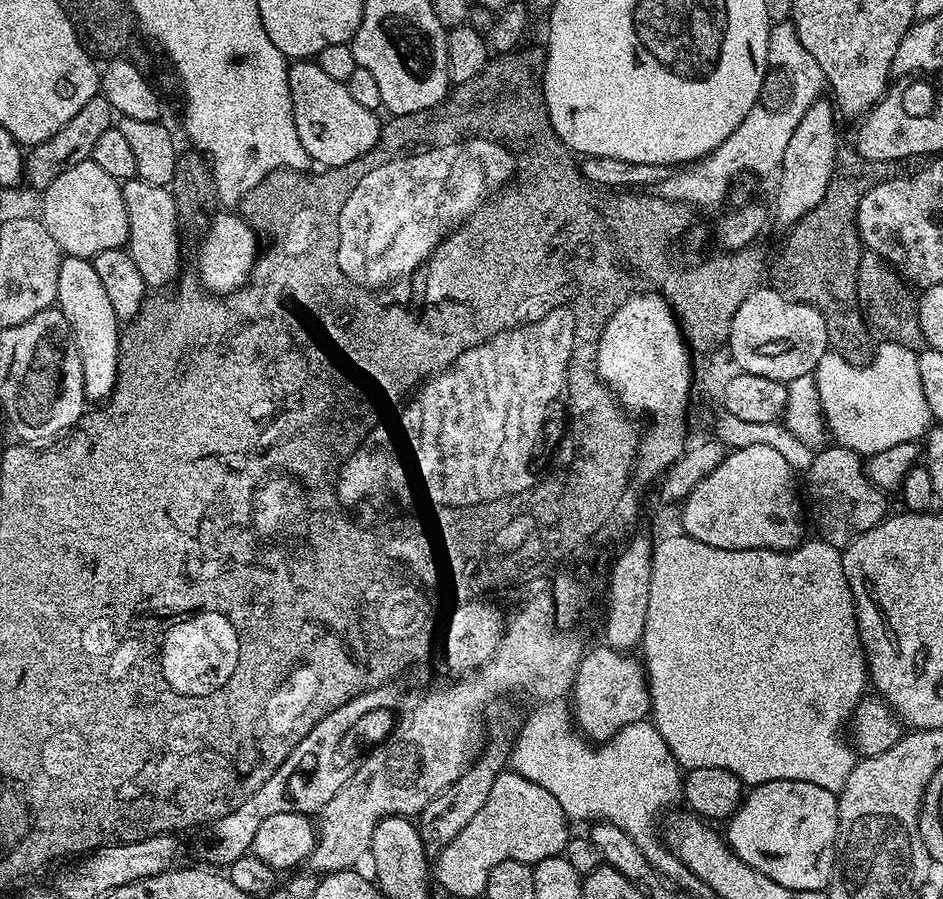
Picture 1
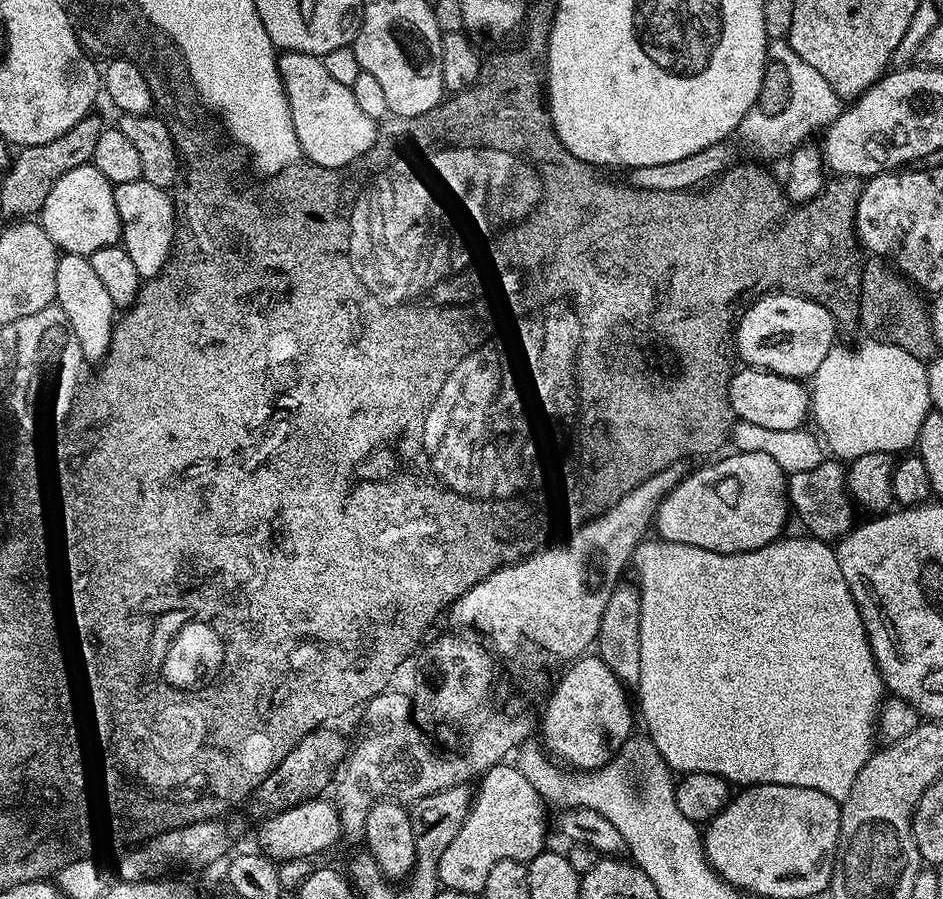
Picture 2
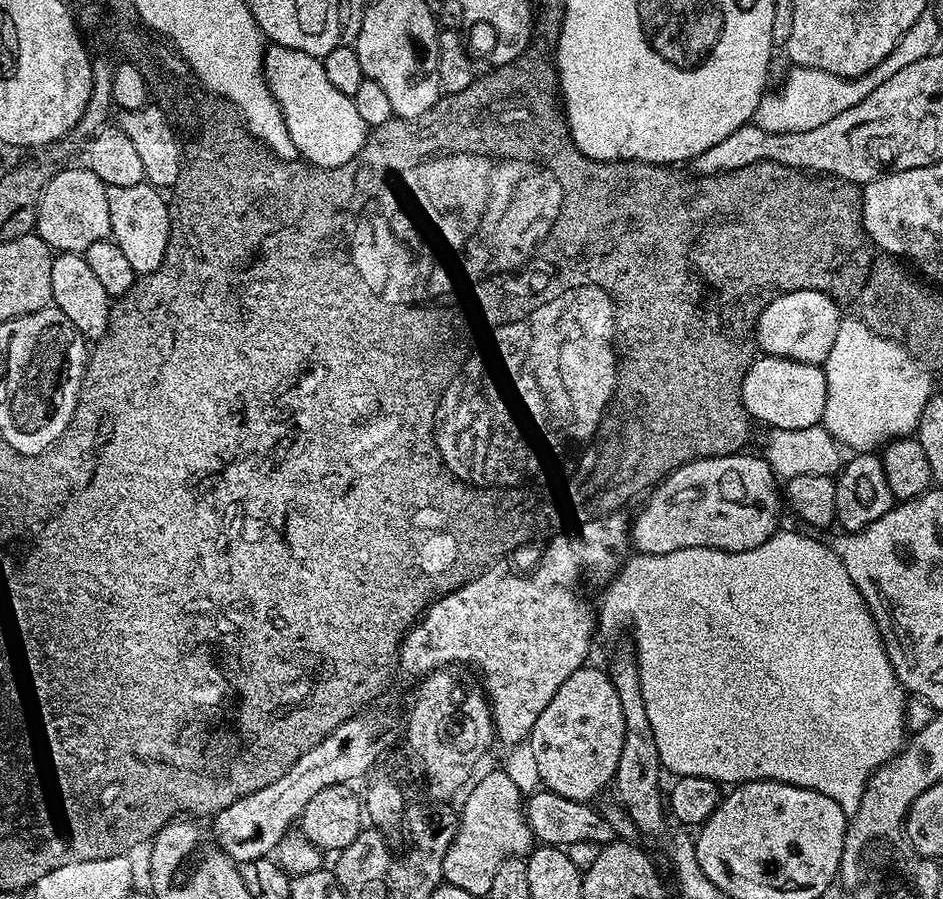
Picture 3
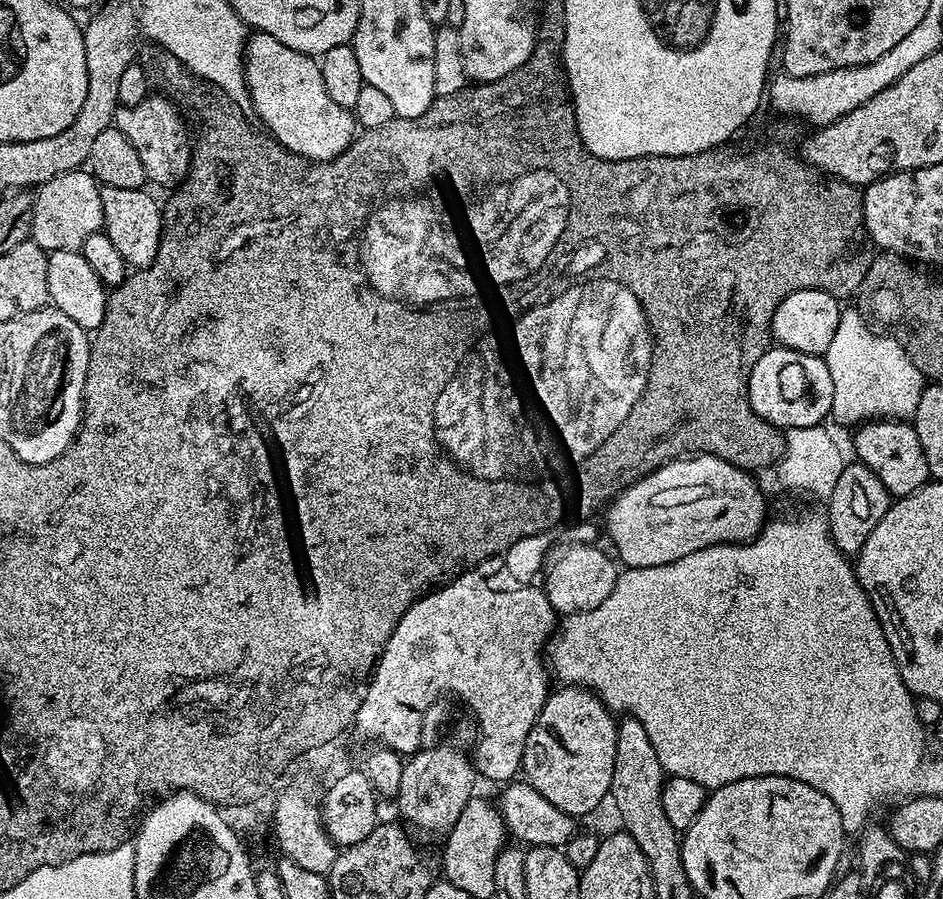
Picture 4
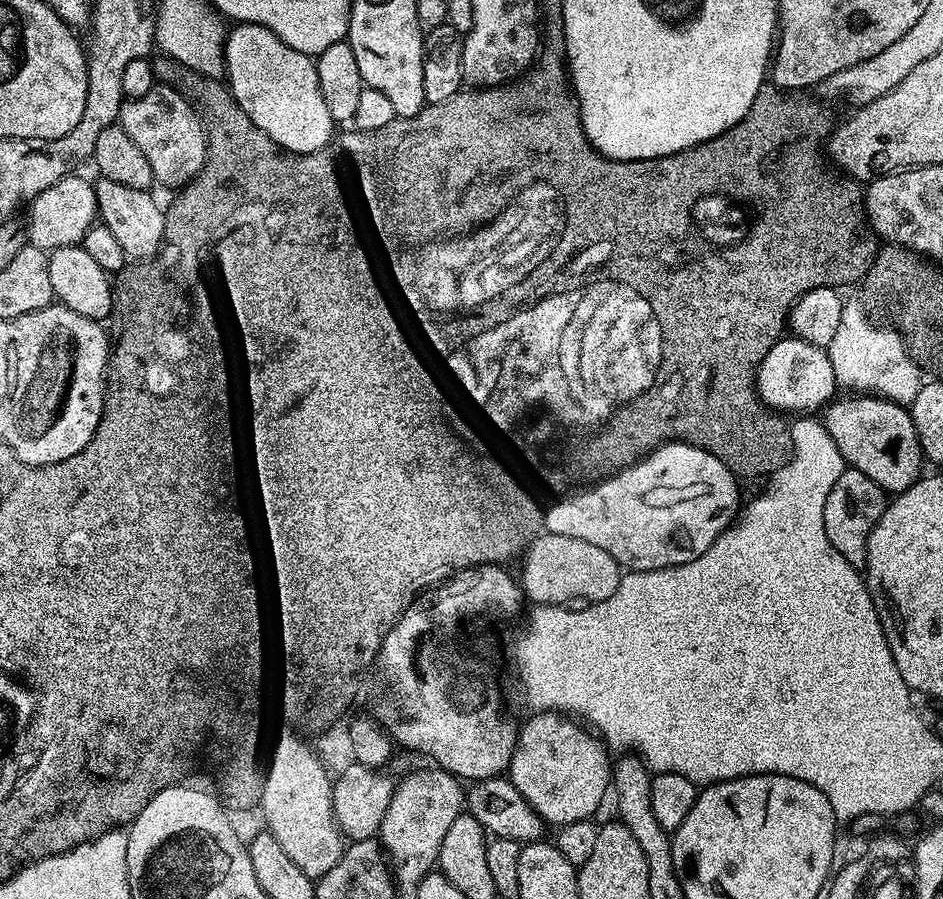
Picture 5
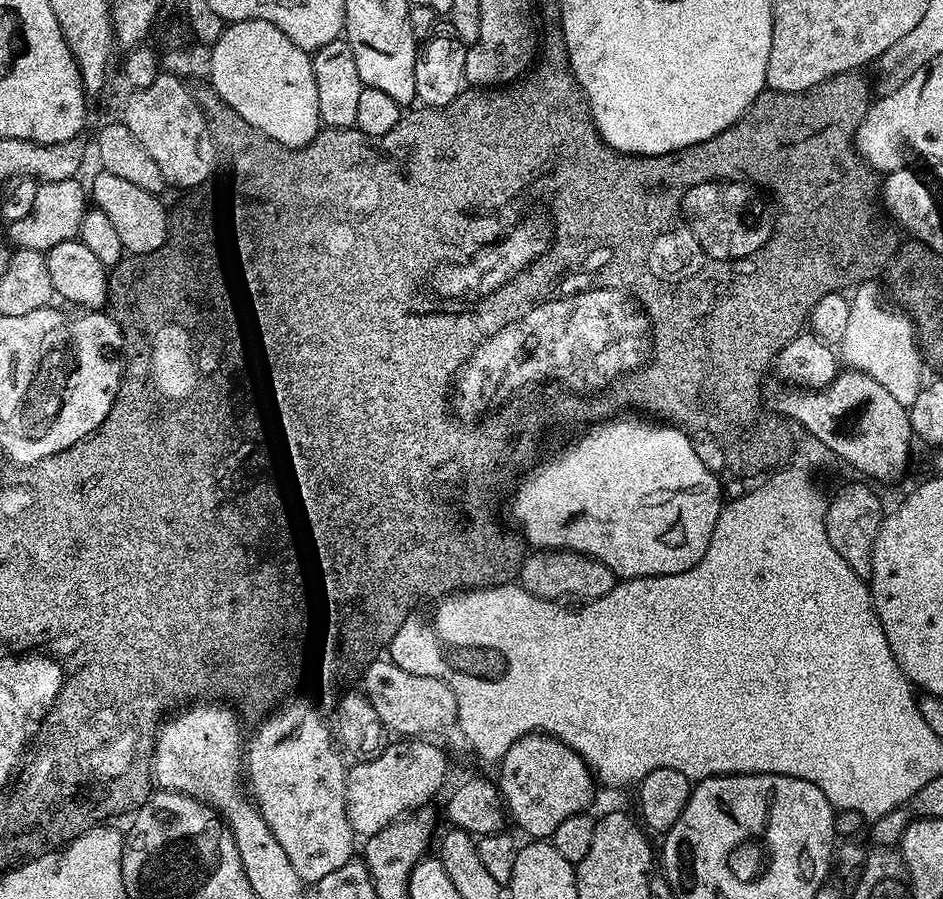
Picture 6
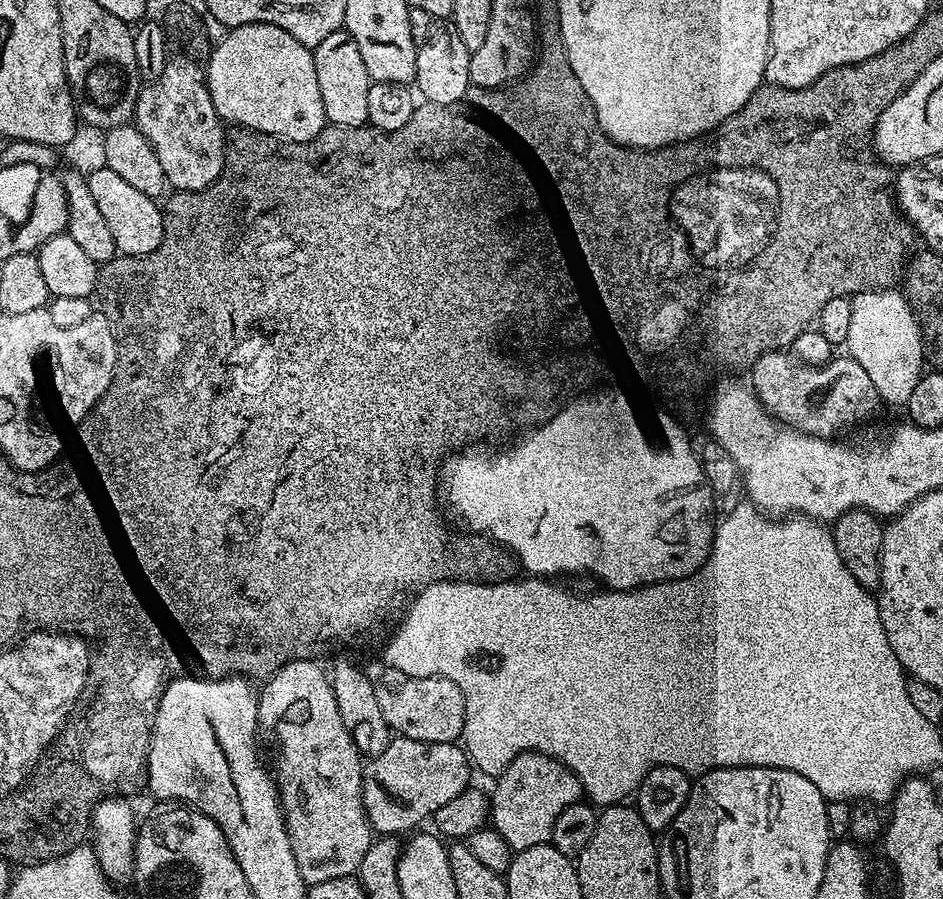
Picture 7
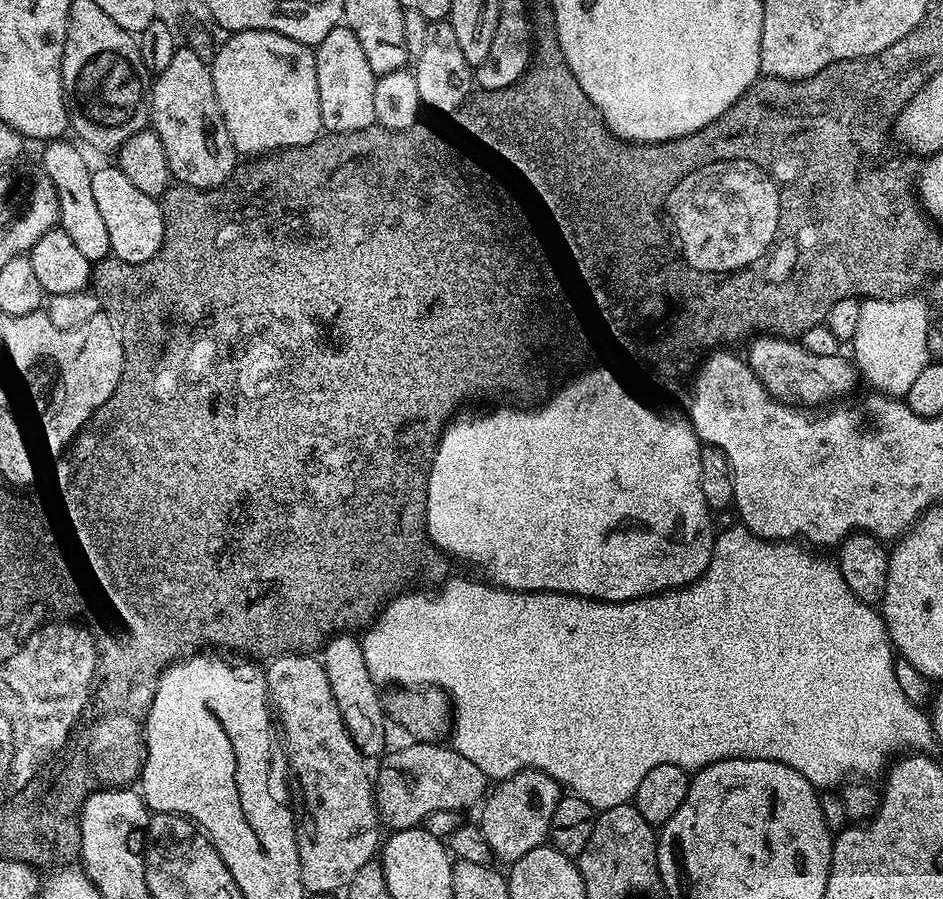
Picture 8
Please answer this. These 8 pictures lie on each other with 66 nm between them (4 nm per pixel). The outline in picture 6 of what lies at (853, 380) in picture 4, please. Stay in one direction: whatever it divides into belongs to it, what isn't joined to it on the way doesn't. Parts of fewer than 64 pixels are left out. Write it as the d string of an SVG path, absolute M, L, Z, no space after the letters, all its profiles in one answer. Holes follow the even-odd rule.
M868 284L865 288L858 289L856 293L851 293L850 319L846 325L846 334L842 334L838 345L838 356L849 369L870 374L874 382L879 382L893 398L898 398L898 402L907 406L914 402L914 398L918 398L918 390L922 383L920 345L911 320L903 311L895 307L887 308L880 301L880 292L882 296L881 285L879 288L876 284Z

